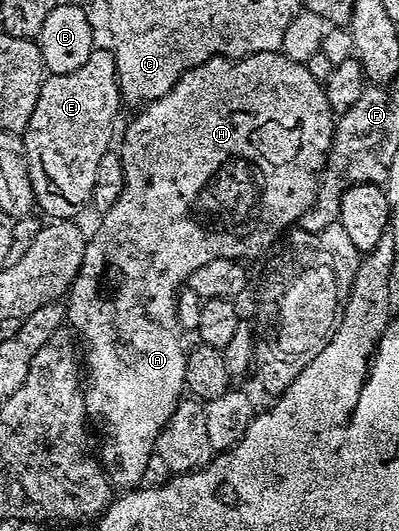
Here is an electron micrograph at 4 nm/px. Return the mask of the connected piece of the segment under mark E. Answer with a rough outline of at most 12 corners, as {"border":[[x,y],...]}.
{"border":[[94,48],[46,76],[23,134],[35,205],[73,219],[123,109]]}

